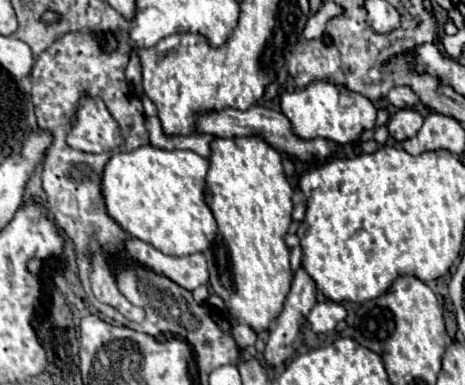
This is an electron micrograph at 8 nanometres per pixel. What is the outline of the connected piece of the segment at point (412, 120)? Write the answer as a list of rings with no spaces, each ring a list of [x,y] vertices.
[[[401,108],[389,118],[387,128],[389,128],[389,134],[397,142],[401,142],[401,140],[415,136],[419,132],[421,124],[423,124],[423,116],[415,108]]]

